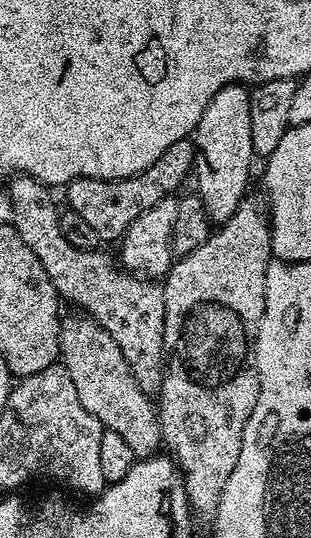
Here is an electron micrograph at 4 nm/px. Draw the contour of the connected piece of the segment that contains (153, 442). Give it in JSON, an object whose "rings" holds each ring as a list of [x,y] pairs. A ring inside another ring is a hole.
{"rings":[[[70,313],[62,321],[60,333],[60,363],[68,369],[76,393],[80,393],[80,405],[101,421],[107,431],[120,433],[138,459],[148,459],[159,454],[162,442],[162,423],[158,419],[157,406],[151,396],[136,385],[132,369],[120,353],[120,345],[108,337],[98,322],[85,313]]]}

